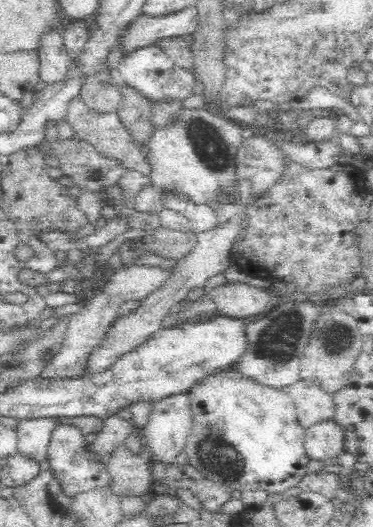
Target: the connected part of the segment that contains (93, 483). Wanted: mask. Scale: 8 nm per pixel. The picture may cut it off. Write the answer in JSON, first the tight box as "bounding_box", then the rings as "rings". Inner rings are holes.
{"bounding_box":[46,425,109,497],"rings":[[[61,425],[53,431],[46,460],[50,462],[50,467],[54,469],[62,490],[69,497],[73,497],[79,490],[100,488],[100,485],[109,487],[109,474],[105,466],[102,463],[91,462],[81,452],[86,444],[85,436],[73,425]]]}

